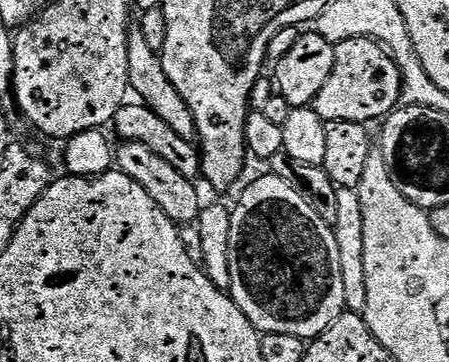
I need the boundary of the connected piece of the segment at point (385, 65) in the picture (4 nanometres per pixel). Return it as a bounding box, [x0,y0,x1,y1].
[313,38,401,124]

